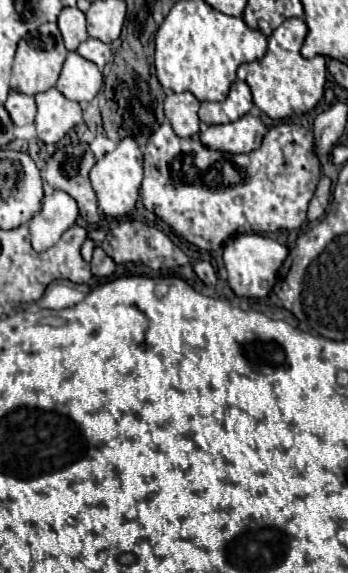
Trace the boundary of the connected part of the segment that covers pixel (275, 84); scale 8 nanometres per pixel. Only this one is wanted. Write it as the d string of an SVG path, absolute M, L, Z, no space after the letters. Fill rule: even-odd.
M288 18L268 38L268 52L262 60L244 64L244 80L252 90L254 104L270 118L284 120L292 114L312 110L324 96L326 58L302 58L300 48L308 36L308 26L302 18Z

